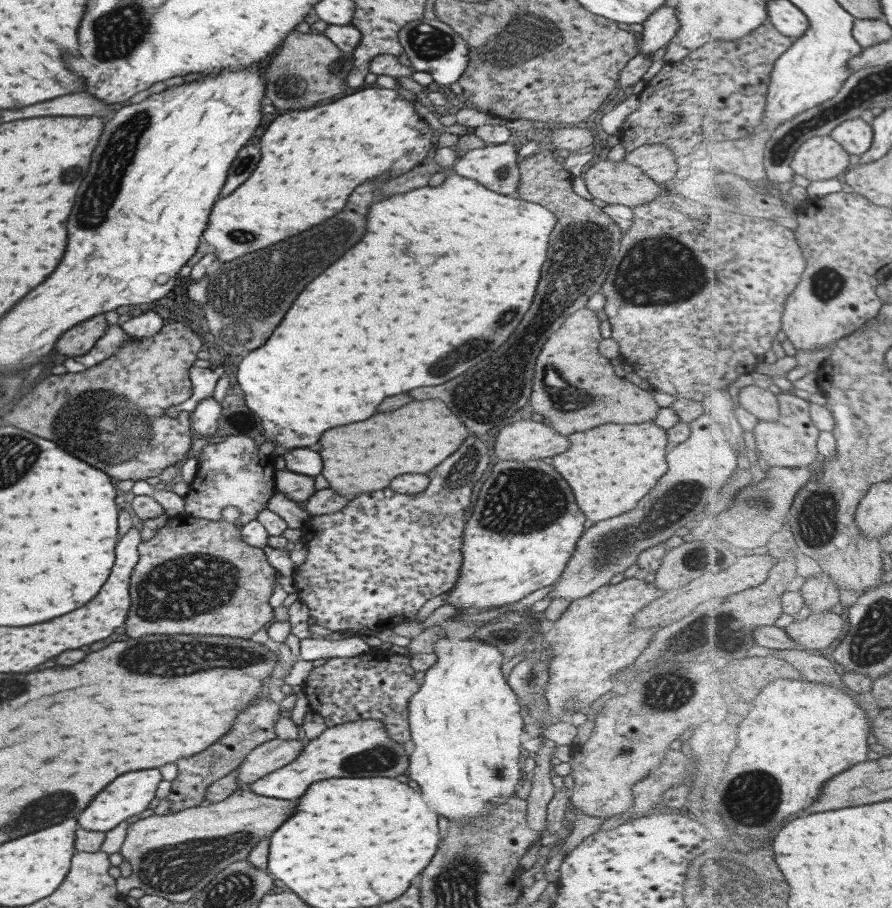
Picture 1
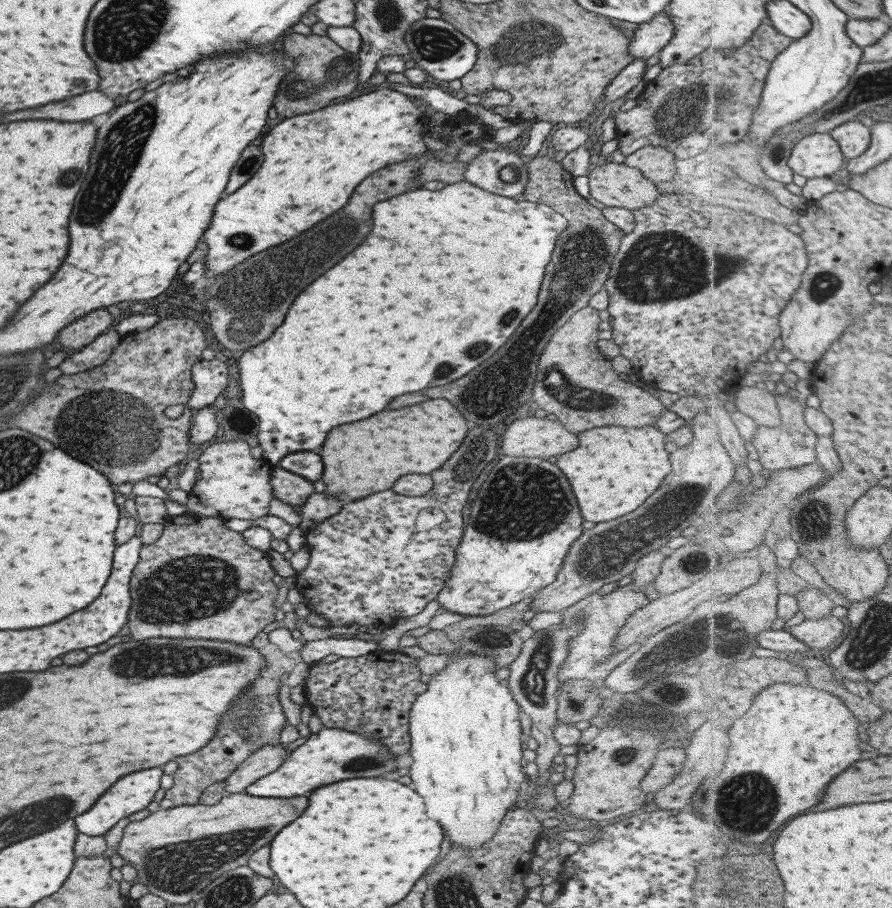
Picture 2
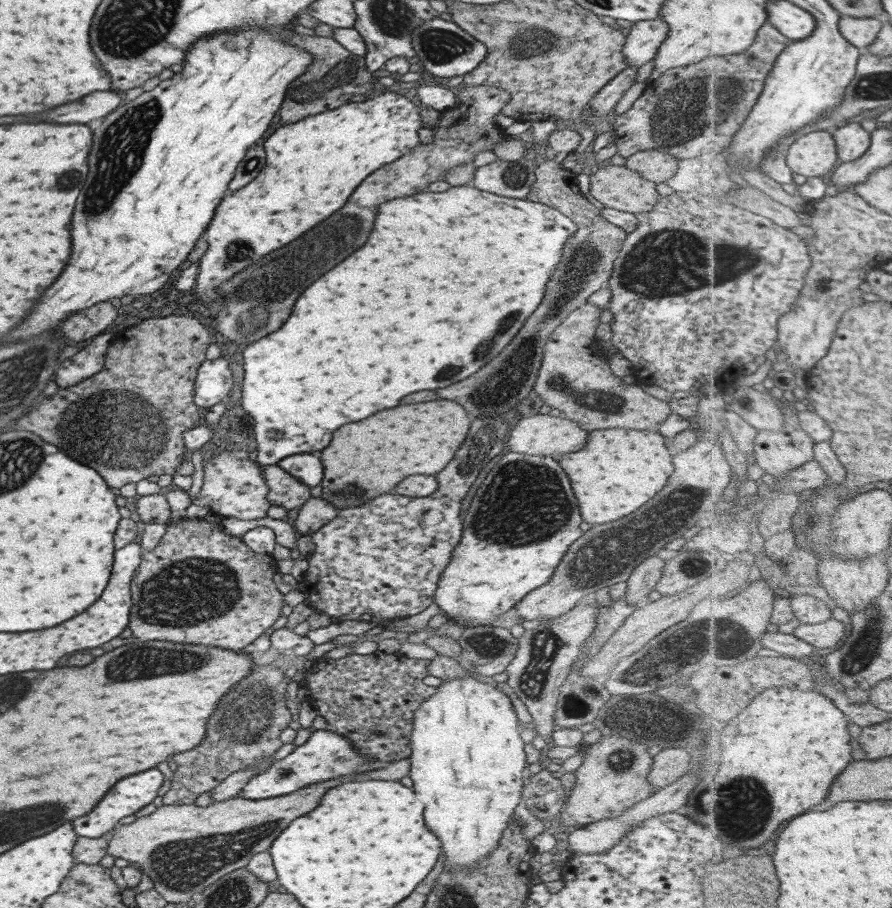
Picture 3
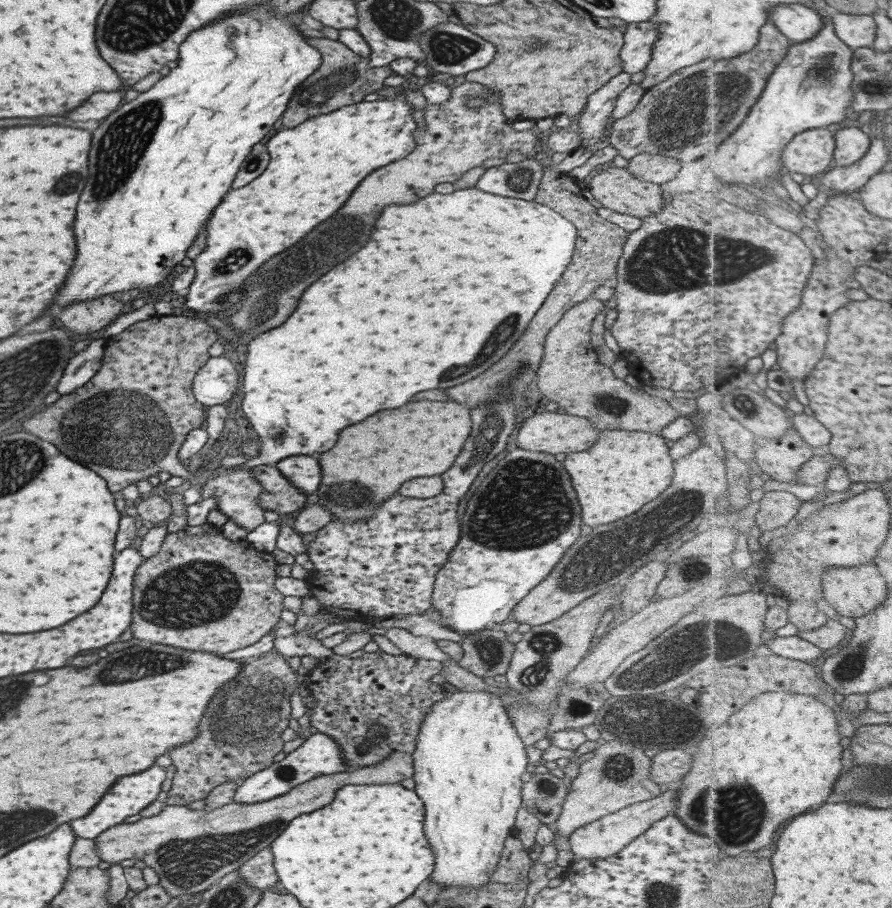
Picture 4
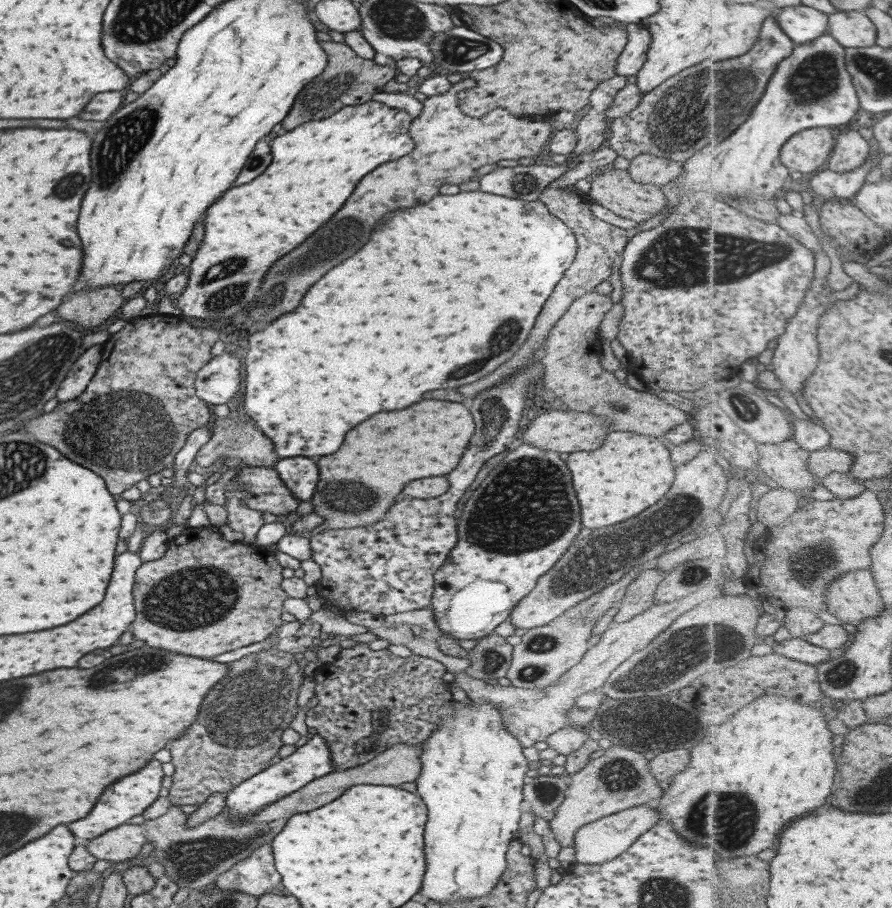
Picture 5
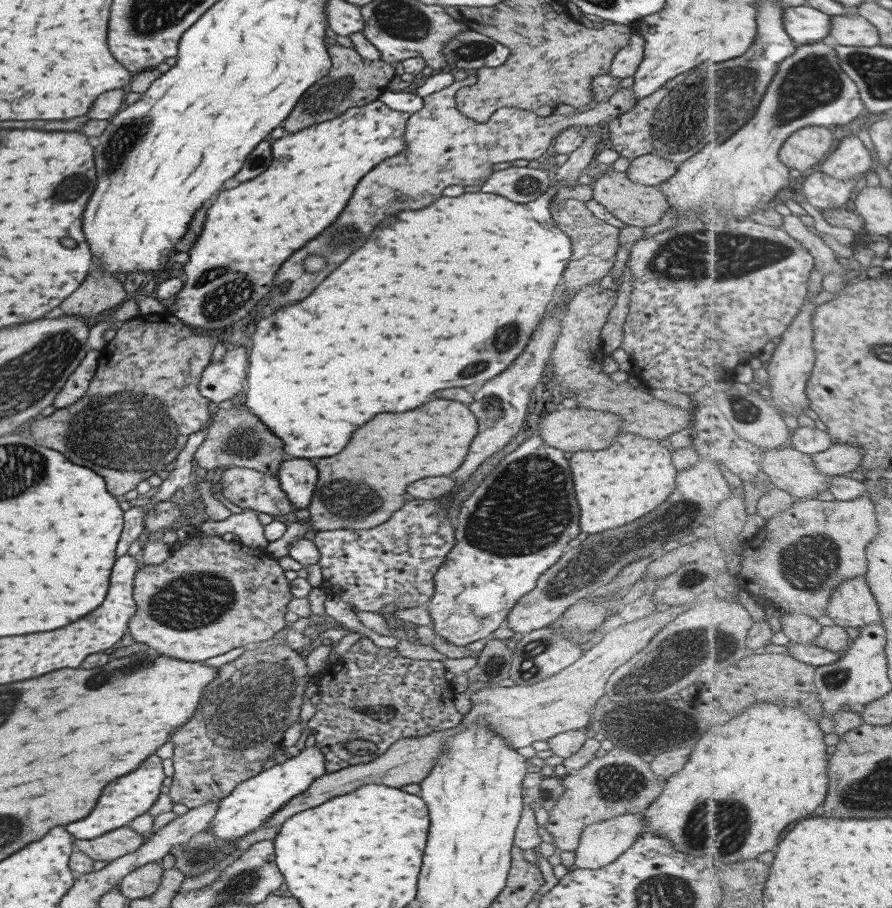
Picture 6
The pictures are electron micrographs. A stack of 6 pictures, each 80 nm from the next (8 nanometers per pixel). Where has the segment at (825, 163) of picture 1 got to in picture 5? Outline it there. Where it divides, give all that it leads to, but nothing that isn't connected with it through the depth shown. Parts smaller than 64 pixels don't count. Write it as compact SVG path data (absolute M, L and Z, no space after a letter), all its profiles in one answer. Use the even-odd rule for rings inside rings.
M829 127L807 129L798 132L782 148L782 161L793 171L809 174L829 160L835 145Z

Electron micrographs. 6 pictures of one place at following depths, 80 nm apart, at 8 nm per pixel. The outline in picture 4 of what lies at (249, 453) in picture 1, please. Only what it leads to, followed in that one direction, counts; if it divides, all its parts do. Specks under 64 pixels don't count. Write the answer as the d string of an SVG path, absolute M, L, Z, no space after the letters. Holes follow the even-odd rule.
M239 466L225 468L219 474L214 474L212 471L205 474L202 480L203 484L200 490L200 498L214 498L217 510L223 512L226 518L231 519L238 527L245 528L247 533L249 533L252 528L264 522L265 510L258 504L258 498L262 493L262 488L259 482L251 476L249 469L245 470L244 466Z

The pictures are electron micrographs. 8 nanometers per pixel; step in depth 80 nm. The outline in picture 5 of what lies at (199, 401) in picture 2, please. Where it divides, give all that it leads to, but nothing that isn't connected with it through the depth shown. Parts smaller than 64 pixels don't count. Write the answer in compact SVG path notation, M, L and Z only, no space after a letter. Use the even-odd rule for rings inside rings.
M222 353L211 357L194 378L194 393L206 404L226 404L241 386L239 359Z

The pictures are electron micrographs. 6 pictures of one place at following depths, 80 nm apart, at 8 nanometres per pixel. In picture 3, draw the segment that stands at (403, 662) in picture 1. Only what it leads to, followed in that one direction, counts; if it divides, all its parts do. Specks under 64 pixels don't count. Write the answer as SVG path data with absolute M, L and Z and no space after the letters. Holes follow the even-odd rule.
M378 650L371 654L349 654L337 660L319 657L305 671L302 682L307 687L307 692L310 692L306 700L315 710L312 726L317 730L328 730L343 735L351 741L360 755L371 757L371 760L389 763L408 758L412 716L417 707L436 691L435 687L422 682L424 677L429 676L427 663L428 660L409 658L401 652L385 654Z

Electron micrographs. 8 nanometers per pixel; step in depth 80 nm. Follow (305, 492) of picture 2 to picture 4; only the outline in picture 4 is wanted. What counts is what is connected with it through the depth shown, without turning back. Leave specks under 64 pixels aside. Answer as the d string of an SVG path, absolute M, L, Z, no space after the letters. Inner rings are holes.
M260 465L249 472L261 485L258 504L265 511L287 514L304 506L306 494L283 478L273 465Z

